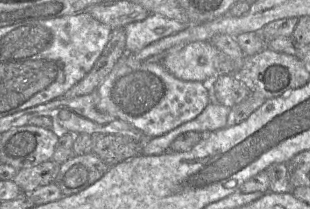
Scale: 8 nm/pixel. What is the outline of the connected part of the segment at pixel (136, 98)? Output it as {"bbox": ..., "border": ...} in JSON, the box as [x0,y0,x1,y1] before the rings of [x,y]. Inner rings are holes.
{"bbox":[95,55,212,137],"border":[[[124,55],[96,90],[95,104],[99,111],[132,124],[149,137],[162,136],[195,119],[212,101],[211,83],[184,81],[170,74],[161,62],[140,62]]]}

